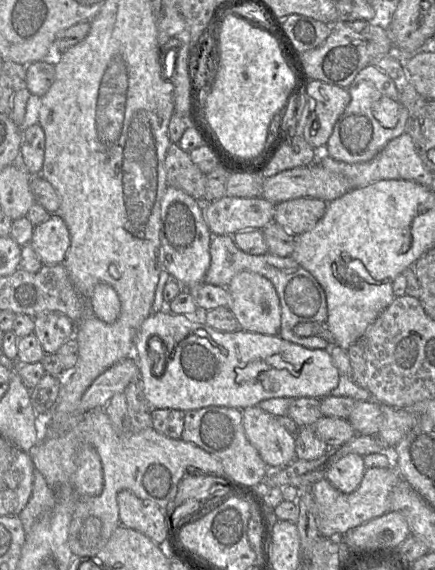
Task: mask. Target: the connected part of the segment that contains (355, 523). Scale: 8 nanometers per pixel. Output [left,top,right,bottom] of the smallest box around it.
[313,465,402,539]

